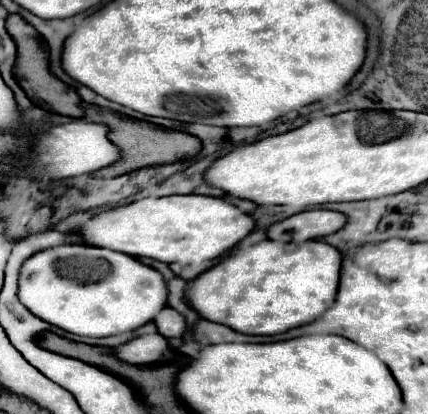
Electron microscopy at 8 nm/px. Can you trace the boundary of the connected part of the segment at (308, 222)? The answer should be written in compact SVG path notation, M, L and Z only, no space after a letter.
M305 210L293 214L281 222L275 222L267 228L267 238L285 240L285 242L305 242L313 238L321 238L333 234L343 228L343 214L331 210Z

